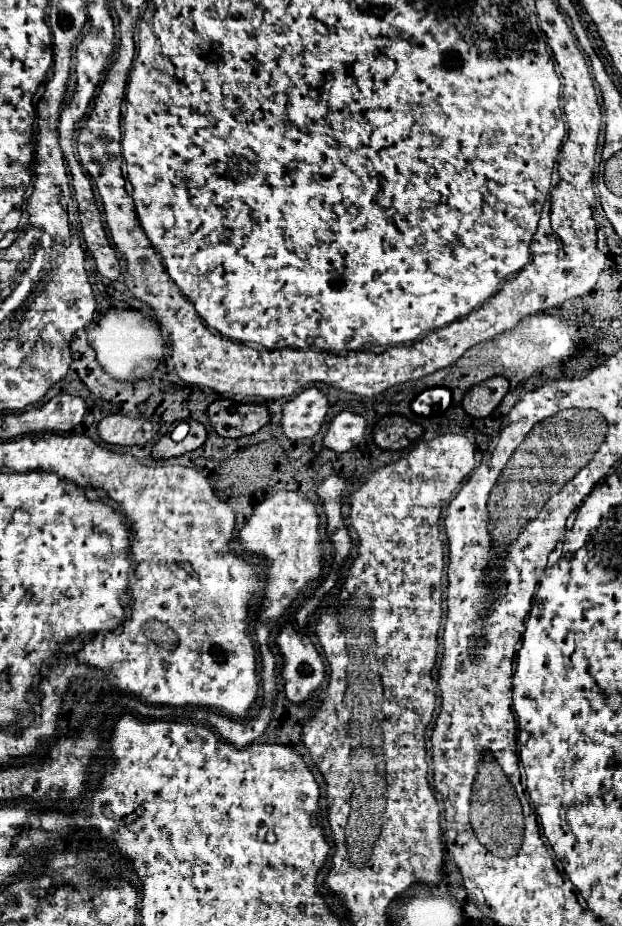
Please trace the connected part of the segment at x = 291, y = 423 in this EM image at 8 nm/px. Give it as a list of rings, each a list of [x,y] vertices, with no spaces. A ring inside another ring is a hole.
[[[308,388],[286,402],[282,408],[282,432],[290,440],[304,440],[318,434],[324,416],[328,412],[328,400],[318,388]]]

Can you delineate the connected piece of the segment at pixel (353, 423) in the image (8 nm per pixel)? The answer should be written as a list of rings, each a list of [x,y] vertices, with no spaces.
[[[340,412],[328,424],[324,434],[324,448],[334,450],[338,454],[348,452],[352,446],[360,444],[366,432],[366,420],[360,414]]]

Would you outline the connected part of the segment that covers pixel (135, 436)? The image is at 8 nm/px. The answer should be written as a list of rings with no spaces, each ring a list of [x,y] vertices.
[[[112,414],[100,420],[98,436],[112,446],[144,446],[154,440],[160,424],[146,418],[128,418],[122,414]]]

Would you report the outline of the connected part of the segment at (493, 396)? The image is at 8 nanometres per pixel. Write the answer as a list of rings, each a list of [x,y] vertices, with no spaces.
[[[502,376],[488,378],[476,386],[472,386],[464,398],[462,398],[462,408],[466,414],[472,418],[486,418],[494,412],[494,408],[502,402],[502,398],[508,392],[508,380]]]

